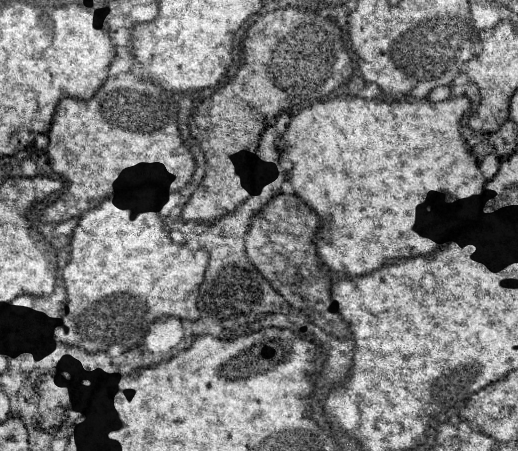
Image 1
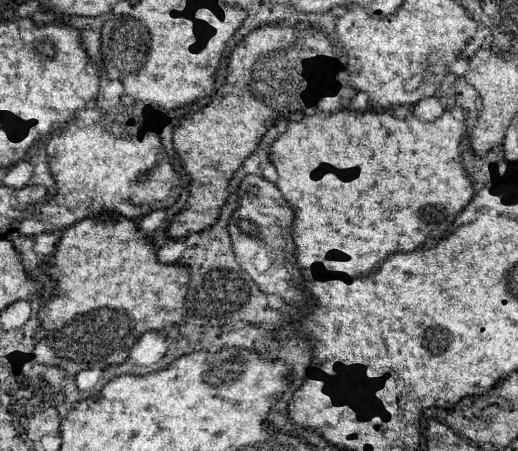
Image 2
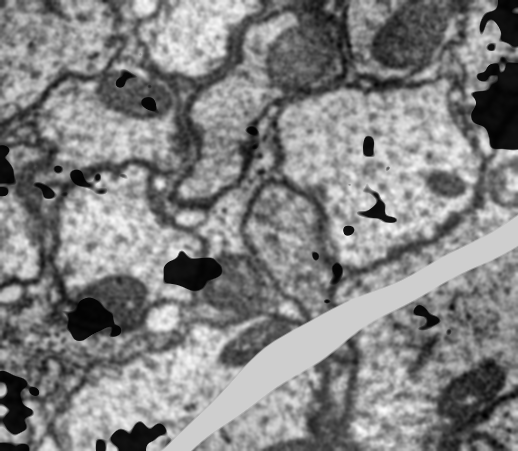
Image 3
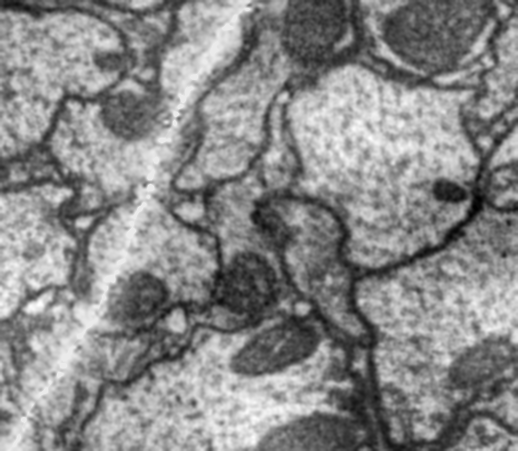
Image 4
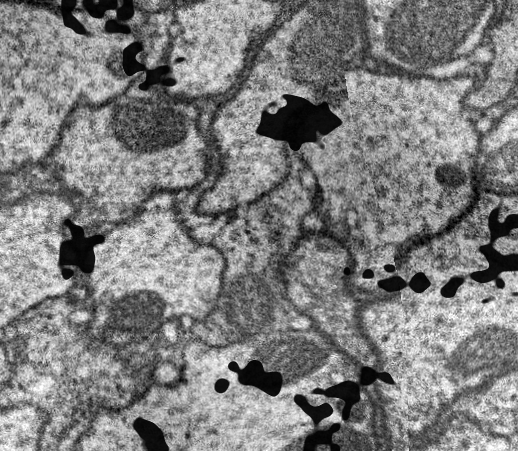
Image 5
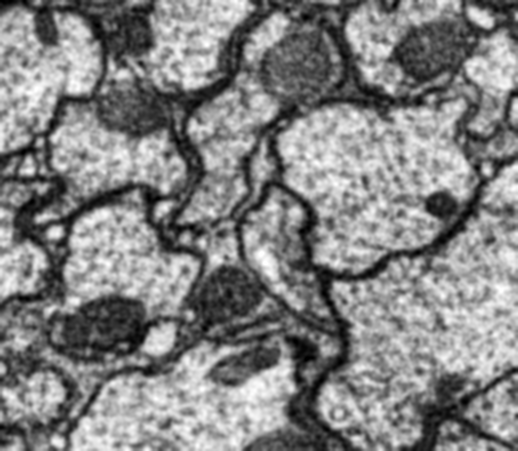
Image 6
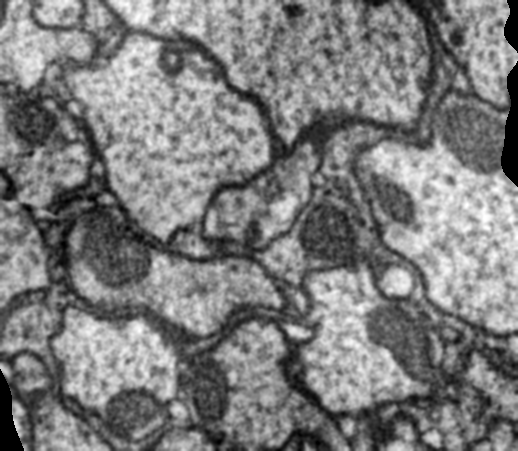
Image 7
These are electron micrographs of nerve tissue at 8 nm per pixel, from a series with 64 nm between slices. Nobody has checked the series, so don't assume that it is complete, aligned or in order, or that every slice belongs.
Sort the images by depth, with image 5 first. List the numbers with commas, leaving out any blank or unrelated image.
5, 4, 3, 1, 6, 7, 2

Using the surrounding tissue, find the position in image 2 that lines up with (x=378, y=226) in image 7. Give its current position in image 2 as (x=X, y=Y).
(x=212, y=346)

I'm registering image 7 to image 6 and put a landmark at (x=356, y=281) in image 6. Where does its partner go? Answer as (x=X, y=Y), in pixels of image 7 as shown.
(x=269, y=112)

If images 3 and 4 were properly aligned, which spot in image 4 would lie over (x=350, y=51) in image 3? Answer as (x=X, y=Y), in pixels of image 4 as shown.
(x=359, y=22)

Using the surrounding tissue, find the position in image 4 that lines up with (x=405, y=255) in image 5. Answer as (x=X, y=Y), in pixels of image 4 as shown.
(x=407, y=264)

